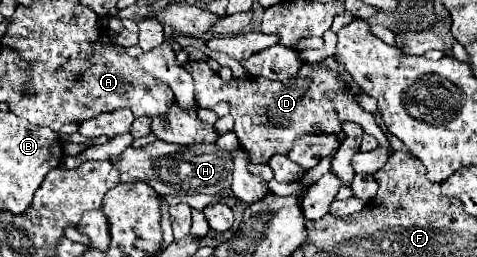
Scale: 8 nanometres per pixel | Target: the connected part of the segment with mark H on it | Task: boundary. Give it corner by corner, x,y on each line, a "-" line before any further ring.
155,141
145,147
127,147
119,161
113,163
119,171
119,181
145,181
157,195
197,195
197,193
221,193
229,189
229,177
233,171
231,153
219,149
215,143
203,145
175,145
165,141

